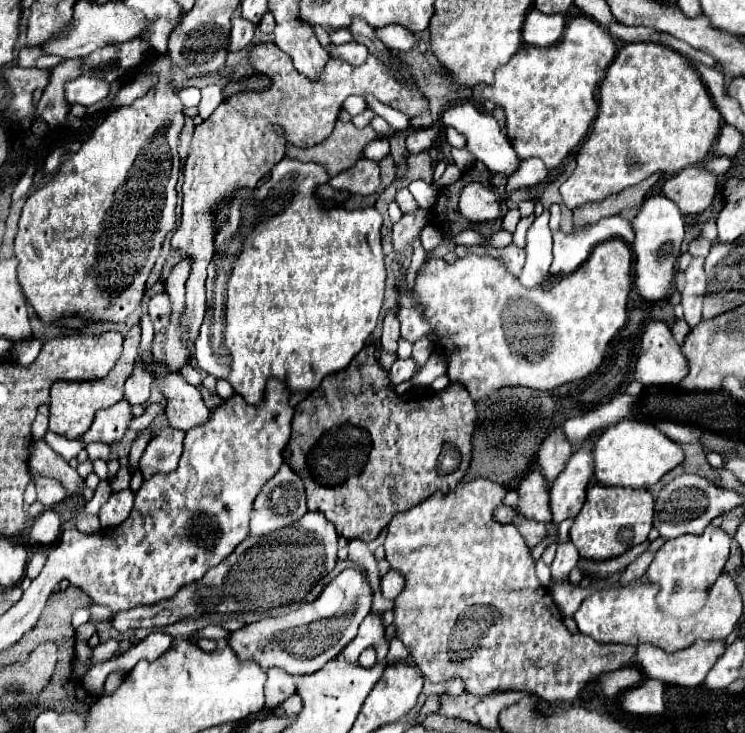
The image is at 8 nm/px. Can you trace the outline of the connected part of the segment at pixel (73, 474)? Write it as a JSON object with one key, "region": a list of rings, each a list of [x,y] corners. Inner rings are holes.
{"region":[[[44,440],[32,442],[28,466],[30,466],[32,474],[48,476],[48,478],[54,478],[60,484],[64,484],[68,496],[76,496],[84,488],[84,480],[78,476],[78,472],[74,468],[70,468],[68,462],[62,456],[58,456]]]}

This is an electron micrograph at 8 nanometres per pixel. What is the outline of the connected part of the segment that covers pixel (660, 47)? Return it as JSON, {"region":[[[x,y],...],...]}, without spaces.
{"region":[[[630,42],[618,52],[600,84],[600,106],[592,132],[576,156],[576,170],[560,186],[564,204],[574,210],[582,204],[600,202],[606,196],[618,194],[632,184],[640,184],[654,172],[660,172],[664,178],[678,174],[682,168],[698,164],[708,156],[720,128],[722,116],[712,104],[698,70],[686,60],[686,56],[664,44]]]}

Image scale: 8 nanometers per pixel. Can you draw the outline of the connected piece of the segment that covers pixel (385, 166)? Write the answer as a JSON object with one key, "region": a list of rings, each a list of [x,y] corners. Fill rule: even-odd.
{"region":[[[390,154],[380,162],[380,172],[382,172],[382,184],[396,180],[396,164],[394,164]]]}

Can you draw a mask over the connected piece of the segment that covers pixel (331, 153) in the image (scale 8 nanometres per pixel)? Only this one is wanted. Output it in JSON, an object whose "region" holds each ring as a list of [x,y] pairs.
{"region":[[[338,120],[332,134],[324,142],[312,148],[288,148],[286,156],[298,158],[302,162],[310,160],[324,164],[330,176],[338,176],[362,158],[364,146],[374,138],[378,138],[378,134],[370,126],[356,128],[352,122]]]}

